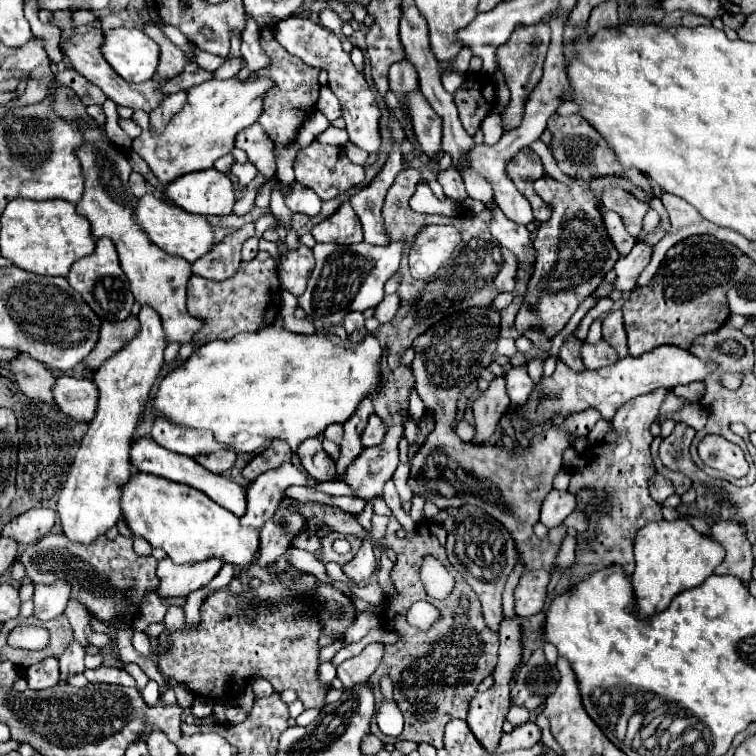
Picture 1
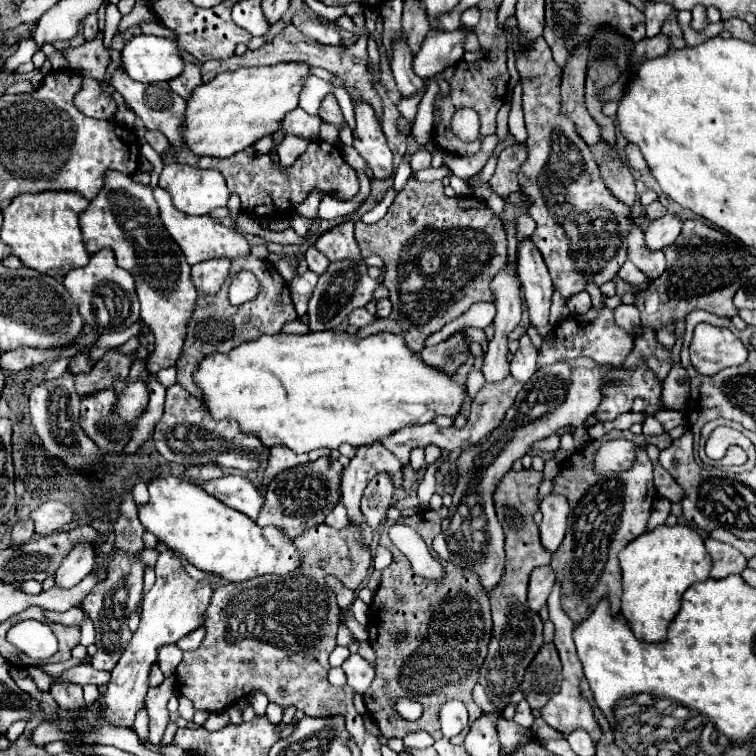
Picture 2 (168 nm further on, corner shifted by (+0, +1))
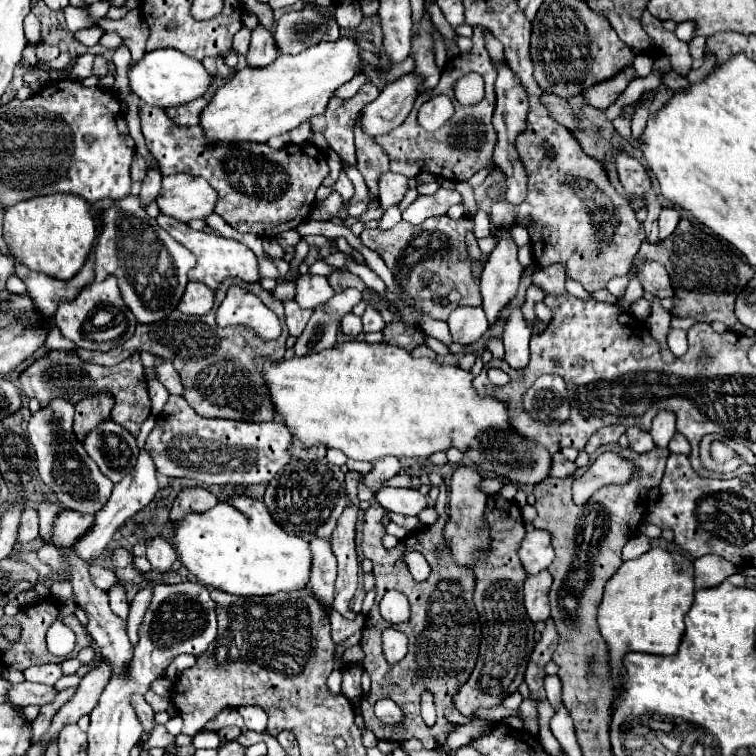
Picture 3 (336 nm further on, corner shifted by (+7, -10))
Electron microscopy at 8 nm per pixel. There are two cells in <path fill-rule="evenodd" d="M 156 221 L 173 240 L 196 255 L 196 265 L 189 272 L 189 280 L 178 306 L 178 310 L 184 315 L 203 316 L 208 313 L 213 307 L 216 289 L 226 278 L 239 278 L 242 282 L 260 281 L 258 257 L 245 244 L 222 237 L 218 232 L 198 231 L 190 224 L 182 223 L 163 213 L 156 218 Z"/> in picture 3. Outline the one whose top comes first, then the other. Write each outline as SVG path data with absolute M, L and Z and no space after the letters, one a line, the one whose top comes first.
M163 213L156 218L156 221L159 227L169 233L173 240L181 243L183 247L196 255L196 265L189 272L189 279L193 282L205 283L210 290L216 291L220 283L224 282L226 278L239 278L242 279L242 282L260 281L258 257L245 244L222 237L218 232L198 231L192 228L190 224L182 223L173 217L163 215Z
M189 279L178 310L184 315L203 316L212 309L215 294L216 291L210 290L205 283L193 282Z

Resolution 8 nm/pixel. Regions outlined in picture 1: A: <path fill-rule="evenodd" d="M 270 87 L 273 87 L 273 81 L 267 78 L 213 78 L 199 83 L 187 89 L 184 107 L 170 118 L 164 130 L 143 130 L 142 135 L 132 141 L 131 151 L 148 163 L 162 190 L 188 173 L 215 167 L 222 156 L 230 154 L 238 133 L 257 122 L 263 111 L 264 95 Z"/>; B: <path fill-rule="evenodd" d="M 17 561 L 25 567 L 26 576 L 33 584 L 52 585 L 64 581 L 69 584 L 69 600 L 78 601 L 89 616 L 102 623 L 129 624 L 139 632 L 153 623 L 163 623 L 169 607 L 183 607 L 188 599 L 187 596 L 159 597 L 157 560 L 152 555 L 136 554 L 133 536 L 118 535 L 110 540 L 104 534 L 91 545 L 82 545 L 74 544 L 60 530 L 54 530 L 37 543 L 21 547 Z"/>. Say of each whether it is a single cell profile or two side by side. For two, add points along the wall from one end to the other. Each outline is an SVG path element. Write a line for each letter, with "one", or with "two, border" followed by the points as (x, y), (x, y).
A: one
B: two, border (156, 592), (150, 590), (141, 599), (139, 611), (131, 624)

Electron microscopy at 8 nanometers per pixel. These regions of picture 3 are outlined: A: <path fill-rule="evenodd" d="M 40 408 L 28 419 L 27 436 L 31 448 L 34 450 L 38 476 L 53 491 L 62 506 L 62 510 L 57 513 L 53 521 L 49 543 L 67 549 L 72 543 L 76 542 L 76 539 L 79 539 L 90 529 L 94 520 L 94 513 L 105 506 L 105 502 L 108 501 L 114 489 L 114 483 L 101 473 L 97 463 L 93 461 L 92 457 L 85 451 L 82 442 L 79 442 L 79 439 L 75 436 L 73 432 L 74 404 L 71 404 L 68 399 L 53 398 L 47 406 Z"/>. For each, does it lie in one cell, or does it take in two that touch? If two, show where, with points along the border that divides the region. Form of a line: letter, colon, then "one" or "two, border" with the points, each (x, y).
A: two, border (62, 508), (78, 511), (93, 514)

